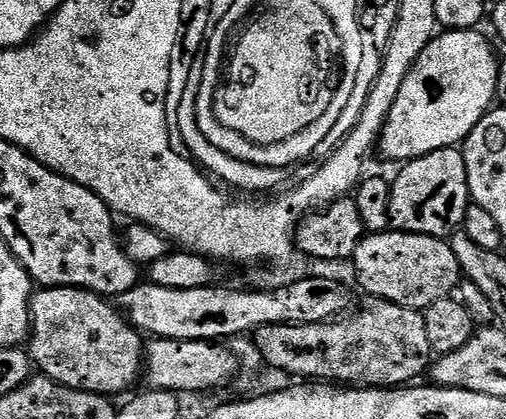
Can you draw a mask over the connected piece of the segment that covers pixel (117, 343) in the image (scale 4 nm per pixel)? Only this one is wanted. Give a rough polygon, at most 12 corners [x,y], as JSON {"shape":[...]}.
{"shape":[[103,295],[32,296],[30,354],[45,376],[131,392],[145,344]]}

